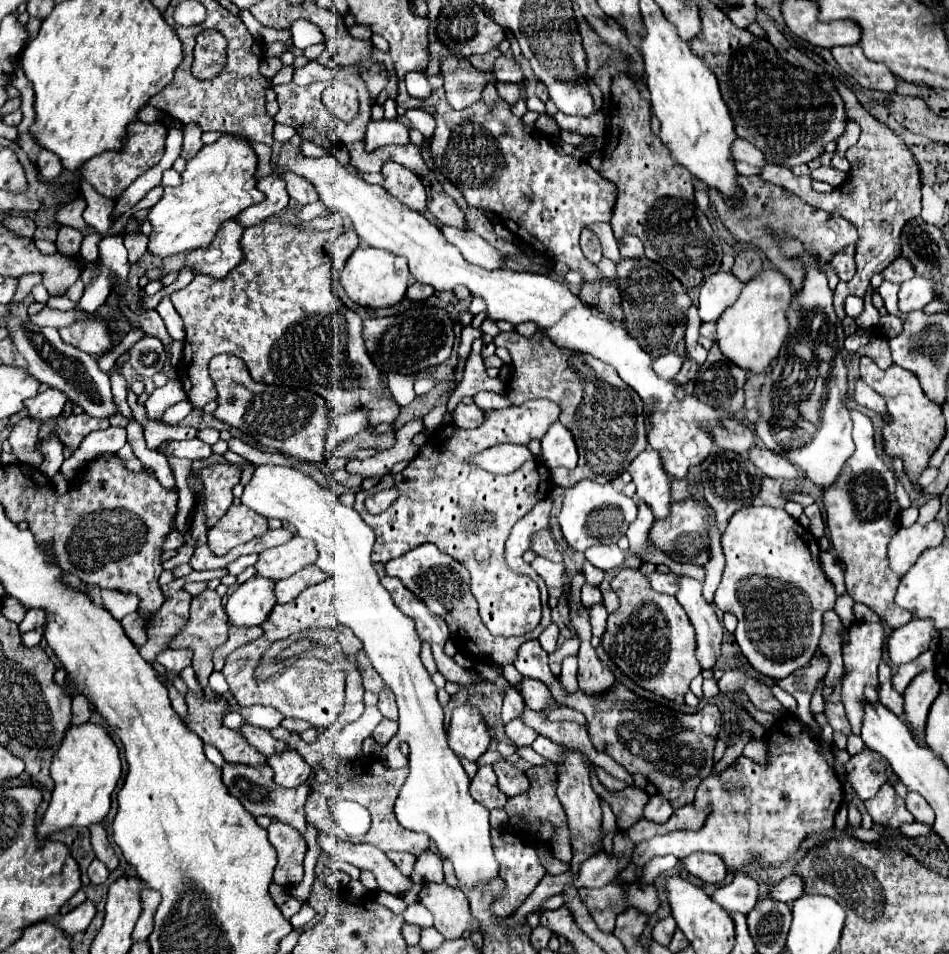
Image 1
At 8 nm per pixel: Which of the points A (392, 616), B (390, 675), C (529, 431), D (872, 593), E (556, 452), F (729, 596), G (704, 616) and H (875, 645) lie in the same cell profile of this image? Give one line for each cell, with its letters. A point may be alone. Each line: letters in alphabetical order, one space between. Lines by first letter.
A B
C
D
E
F
G
H

